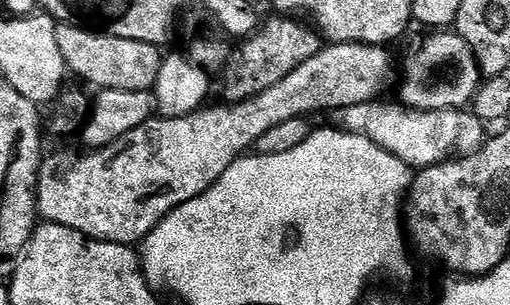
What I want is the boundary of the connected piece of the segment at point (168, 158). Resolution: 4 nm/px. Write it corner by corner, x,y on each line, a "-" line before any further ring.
350,41
338,45
329,43
306,62
299,63
281,82
246,101
219,105
209,103
182,117
154,115
110,145
85,151
81,158
72,157
69,153
46,156
37,172
35,202
38,214
48,224
78,229
84,237
92,237
94,241
136,246
144,242
145,236
172,209
209,190
221,178
223,171
227,171
237,158
246,156
260,136
271,131
271,127
287,123
287,119
308,118
309,113
317,113
320,109
346,109
355,107
355,103
378,100
389,85
389,76
395,73
395,61
389,58
389,51
380,45
360,45

